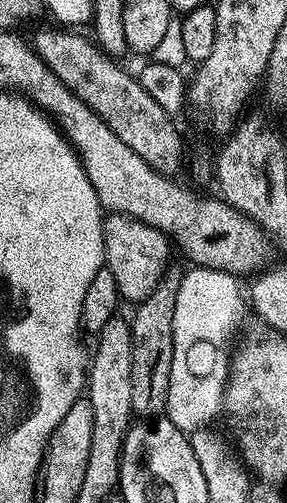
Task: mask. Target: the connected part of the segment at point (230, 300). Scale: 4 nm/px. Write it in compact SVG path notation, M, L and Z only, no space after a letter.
M206 266L199 268L192 268L184 275L181 282L181 287L178 290L177 307L174 309L174 326L173 326L173 363L170 364L169 388L168 388L168 401L166 407L166 417L172 421L178 429L185 432L191 432L199 429L200 427L207 427L212 421L211 418L216 413L221 413L224 404L224 390L228 385L228 376L230 373L230 359L233 357L234 349L232 350L232 337L240 330L240 325L244 322L244 306L246 310L246 298L242 293L242 286L238 283L237 275L228 274L225 270L211 270Z

